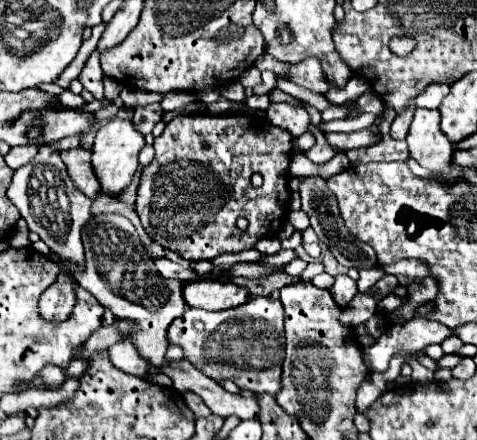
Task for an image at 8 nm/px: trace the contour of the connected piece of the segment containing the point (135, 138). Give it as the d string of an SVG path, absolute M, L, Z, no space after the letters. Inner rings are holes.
M111 119L99 127L95 135L95 143L93 143L93 169L101 181L103 193L117 195L131 183L139 165L137 157L143 147L145 147L145 137L133 127L133 121Z

